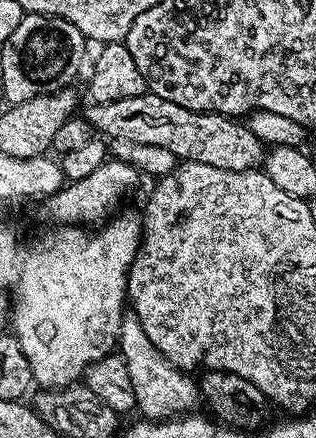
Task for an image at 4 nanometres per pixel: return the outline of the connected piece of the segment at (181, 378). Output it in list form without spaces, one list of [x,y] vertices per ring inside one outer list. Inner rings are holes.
[[[134,313],[124,314],[123,324],[117,340],[118,354],[129,369],[129,381],[133,381],[135,406],[138,414],[147,421],[166,421],[177,419],[196,410],[200,406],[198,382],[188,372],[174,367],[163,354],[145,337],[145,329],[141,329],[141,321]]]

